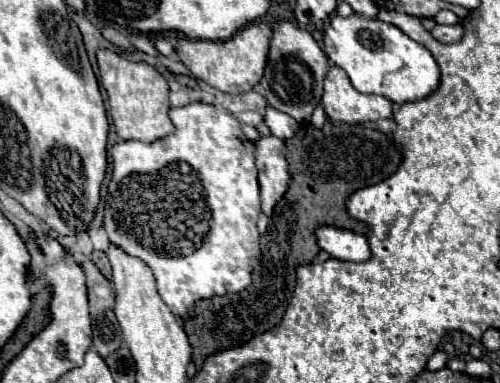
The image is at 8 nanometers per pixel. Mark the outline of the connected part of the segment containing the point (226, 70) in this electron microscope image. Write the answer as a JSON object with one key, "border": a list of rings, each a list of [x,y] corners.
{"border":[[[252,23],[228,41],[180,39],[176,45],[176,53],[196,79],[206,81],[208,85],[224,93],[246,93],[262,79],[262,73],[266,69],[266,57],[270,51],[270,33],[270,25]]]}

